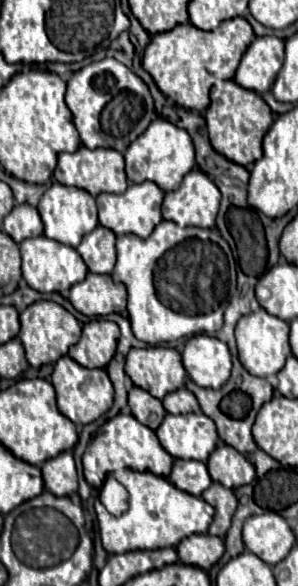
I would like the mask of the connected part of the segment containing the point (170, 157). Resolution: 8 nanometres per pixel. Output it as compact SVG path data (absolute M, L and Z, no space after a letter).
M156 118L150 126L126 148L126 176L130 182L156 182L164 192L170 192L180 186L186 172L194 168L194 144L190 134L184 128L178 128L166 118Z

